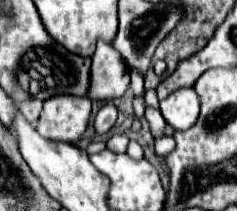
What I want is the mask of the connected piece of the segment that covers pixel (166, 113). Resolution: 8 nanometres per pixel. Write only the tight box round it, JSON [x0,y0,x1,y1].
[159,88,199,130]

